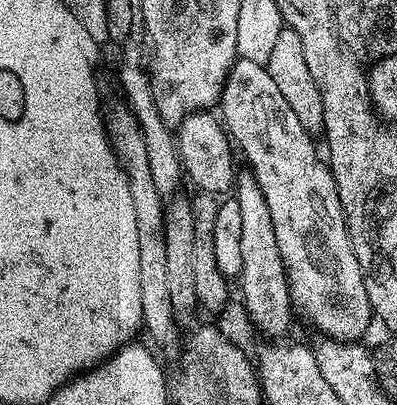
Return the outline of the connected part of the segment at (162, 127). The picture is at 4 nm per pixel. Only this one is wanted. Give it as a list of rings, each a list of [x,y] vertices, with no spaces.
[[[130,40],[125,43],[124,49],[126,49],[126,55],[122,58],[122,90],[130,101],[127,102],[128,109],[133,112],[139,128],[142,129],[144,144],[148,148],[148,168],[152,168],[152,184],[156,184],[156,192],[160,192],[163,196],[177,195],[178,185],[184,182],[184,171],[182,159],[178,156],[175,131],[164,124],[156,108],[156,100],[152,96],[150,71],[144,65],[143,47],[141,50],[134,40]]]

